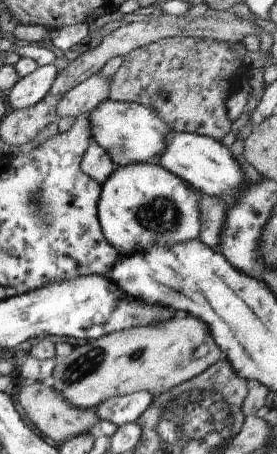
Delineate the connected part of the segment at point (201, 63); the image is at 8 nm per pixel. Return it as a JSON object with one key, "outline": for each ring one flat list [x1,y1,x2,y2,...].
{"outline":[[179,35,178,37,172,37,172,39,164,38,158,40,157,42,152,42,150,45,138,47,138,49,134,49,134,51,130,51,130,53,127,53,124,56,121,66,119,67,118,71,112,76,110,87,108,87,108,97,109,99,112,99,112,101,141,103,142,105,145,105,146,107,152,109,152,111,154,111,156,115,160,115,160,119,164,119,164,123,168,123,168,127,170,127,171,130,178,132,190,132,201,136,208,136,214,139,214,141,218,141,218,143,222,144,224,137,228,135,228,132,231,131,230,127,232,127,230,119,228,119,227,117,228,112,226,101,228,101,228,97,230,97,239,88,243,81,248,82,250,73,249,67,245,67,245,64,237,54,237,51,228,47,229,44,230,43,210,40,209,38,189,38]]}

